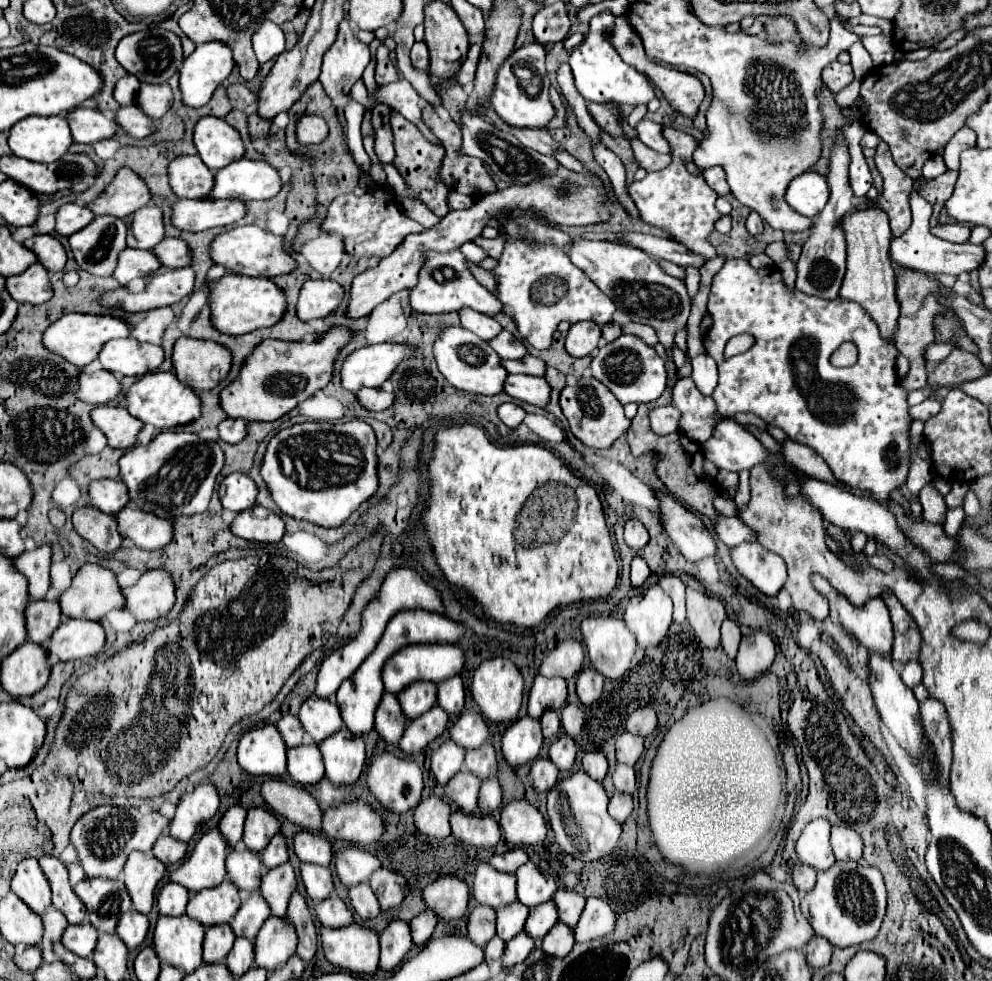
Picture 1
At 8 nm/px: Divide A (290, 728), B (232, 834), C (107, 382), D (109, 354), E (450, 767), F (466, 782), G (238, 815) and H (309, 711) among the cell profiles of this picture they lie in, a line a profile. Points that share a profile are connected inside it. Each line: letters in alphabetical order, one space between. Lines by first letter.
A
B G
C
D
E
F
H

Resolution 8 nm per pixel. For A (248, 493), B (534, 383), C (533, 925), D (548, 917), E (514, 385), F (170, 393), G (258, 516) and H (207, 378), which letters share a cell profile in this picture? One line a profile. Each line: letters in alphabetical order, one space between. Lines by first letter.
A
B E
C D
F
G
H

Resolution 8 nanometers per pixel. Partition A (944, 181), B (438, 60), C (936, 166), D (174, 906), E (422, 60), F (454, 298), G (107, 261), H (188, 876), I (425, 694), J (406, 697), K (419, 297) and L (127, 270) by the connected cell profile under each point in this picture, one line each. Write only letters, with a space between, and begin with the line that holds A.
A
B
C
D
E
F K
G
H
I J
L

